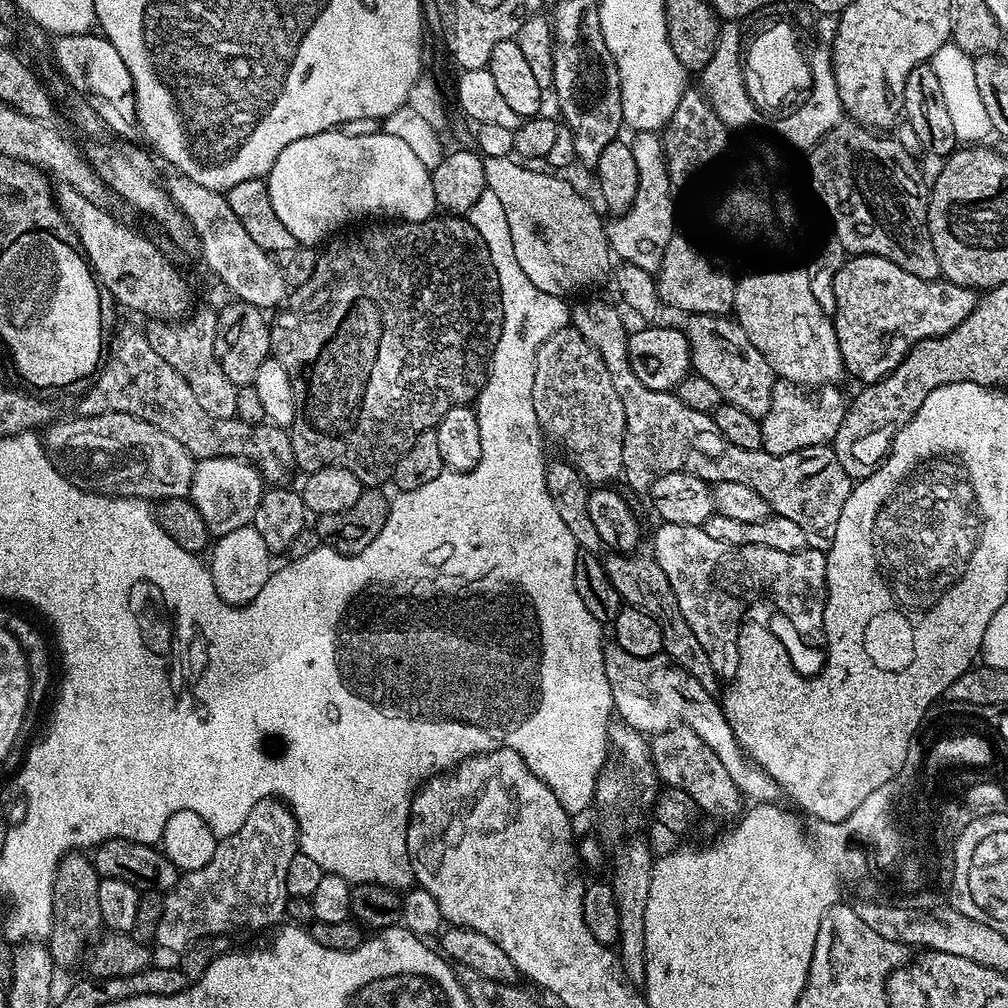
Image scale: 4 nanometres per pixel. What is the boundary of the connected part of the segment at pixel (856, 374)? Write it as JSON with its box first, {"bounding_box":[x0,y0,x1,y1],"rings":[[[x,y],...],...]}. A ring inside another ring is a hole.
{"bounding_box":[834,255,978,385],"rings":[[[853,255],[845,259],[842,270],[838,270],[834,278],[834,298],[836,337],[844,359],[845,373],[865,385],[886,378],[886,374],[893,372],[918,342],[950,334],[950,330],[959,326],[976,309],[978,292],[977,289],[963,288],[943,278],[923,280],[915,277],[886,257]]]}

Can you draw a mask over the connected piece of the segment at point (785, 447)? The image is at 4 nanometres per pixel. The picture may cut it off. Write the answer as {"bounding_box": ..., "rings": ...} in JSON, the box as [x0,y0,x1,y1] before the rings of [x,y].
{"bounding_box":[759,379,846,456],"rings":[[[777,379],[773,386],[769,412],[759,419],[762,430],[761,449],[781,456],[819,444],[831,445],[838,434],[838,426],[842,426],[846,411],[846,399],[838,389],[839,387],[832,386],[827,390],[808,391],[791,384],[789,380]]]}

